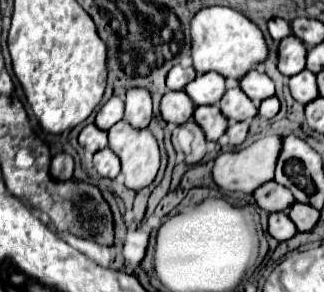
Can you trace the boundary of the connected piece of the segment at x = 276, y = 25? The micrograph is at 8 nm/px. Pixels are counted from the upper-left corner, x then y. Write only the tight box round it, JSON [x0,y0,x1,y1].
[269,19,291,41]

